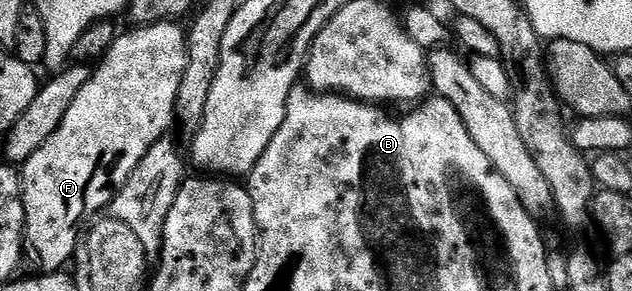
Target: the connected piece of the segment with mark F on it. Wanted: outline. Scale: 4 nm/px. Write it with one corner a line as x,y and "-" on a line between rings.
164,21
158,25
144,25
142,27
130,28
130,33
122,32
113,41
113,46
107,51
107,55
102,57
99,64
92,70
89,82
83,87
83,91
79,91
79,95
75,95
75,103
71,103
71,107
67,107
67,115
63,119
63,123
59,123
59,127
55,131
55,135
51,135
51,139
47,139
47,143
43,143
43,147
39,147
39,151
35,151
35,155
31,155
31,159
27,159
24,165
19,169
19,180
21,183
21,202
23,203
23,211
25,212
25,239
24,244
33,252
33,257
37,260
37,265
42,274
48,275
64,270
65,264
74,260
77,252
77,242
82,236
82,226
88,222
89,218
95,213
101,212
102,209
113,202
117,198
123,186
127,183
127,179
131,175
131,171
135,171
135,167
139,167
139,163
143,159
143,155
147,155
147,151
151,151
151,147
155,142
162,140
166,136
165,133
175,121
175,99
179,95
179,83
183,79
183,67
187,67
187,36
184,28
176,21

